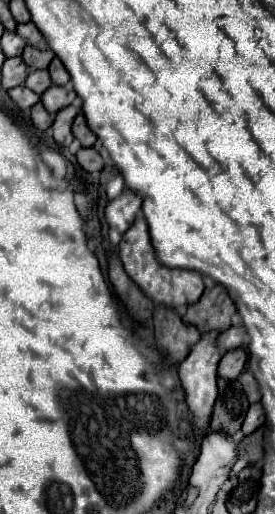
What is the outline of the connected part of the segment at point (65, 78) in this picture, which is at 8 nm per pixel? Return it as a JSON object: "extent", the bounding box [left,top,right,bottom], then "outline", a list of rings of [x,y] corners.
{"extent":[49,57,71,85],"outline":[[[55,57],[55,59],[51,61],[49,73],[51,73],[53,83],[57,83],[57,85],[67,85],[67,83],[71,81],[71,77],[69,77],[69,73],[67,73],[67,69],[63,67],[63,63],[61,63],[59,57]]]}

